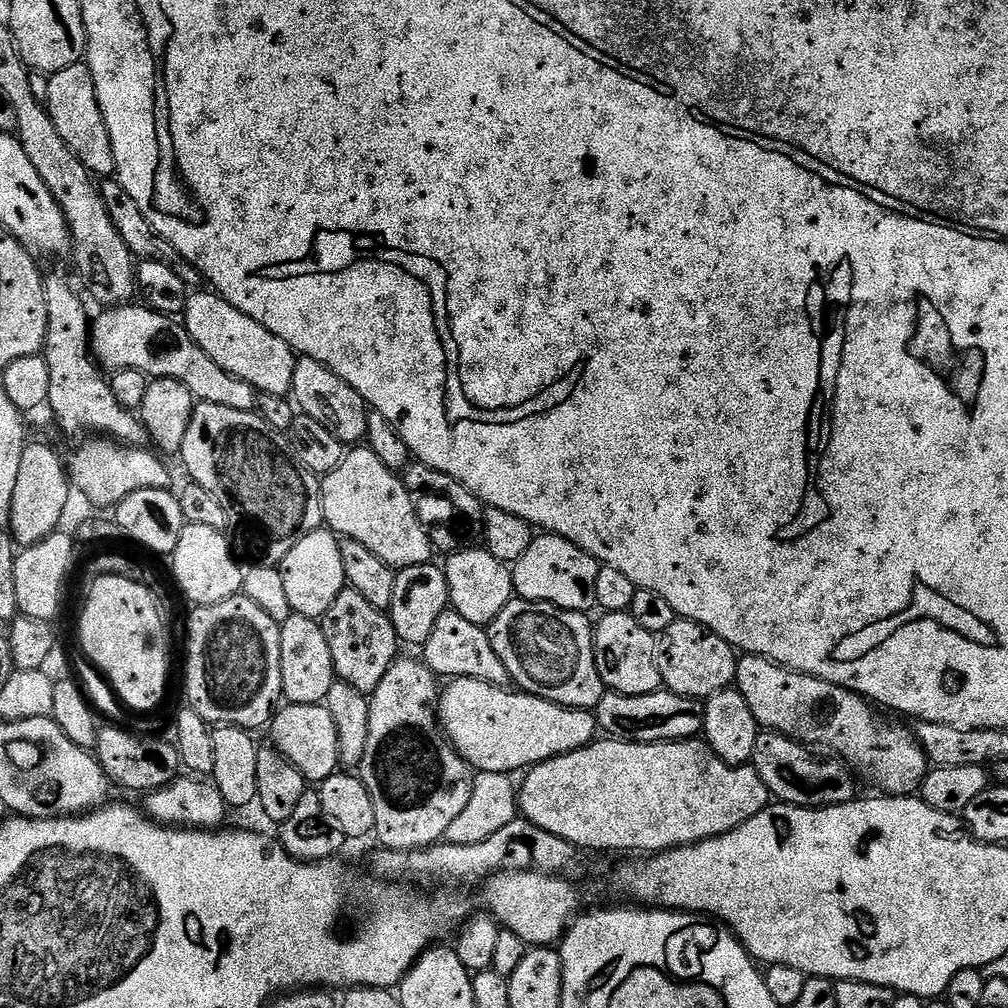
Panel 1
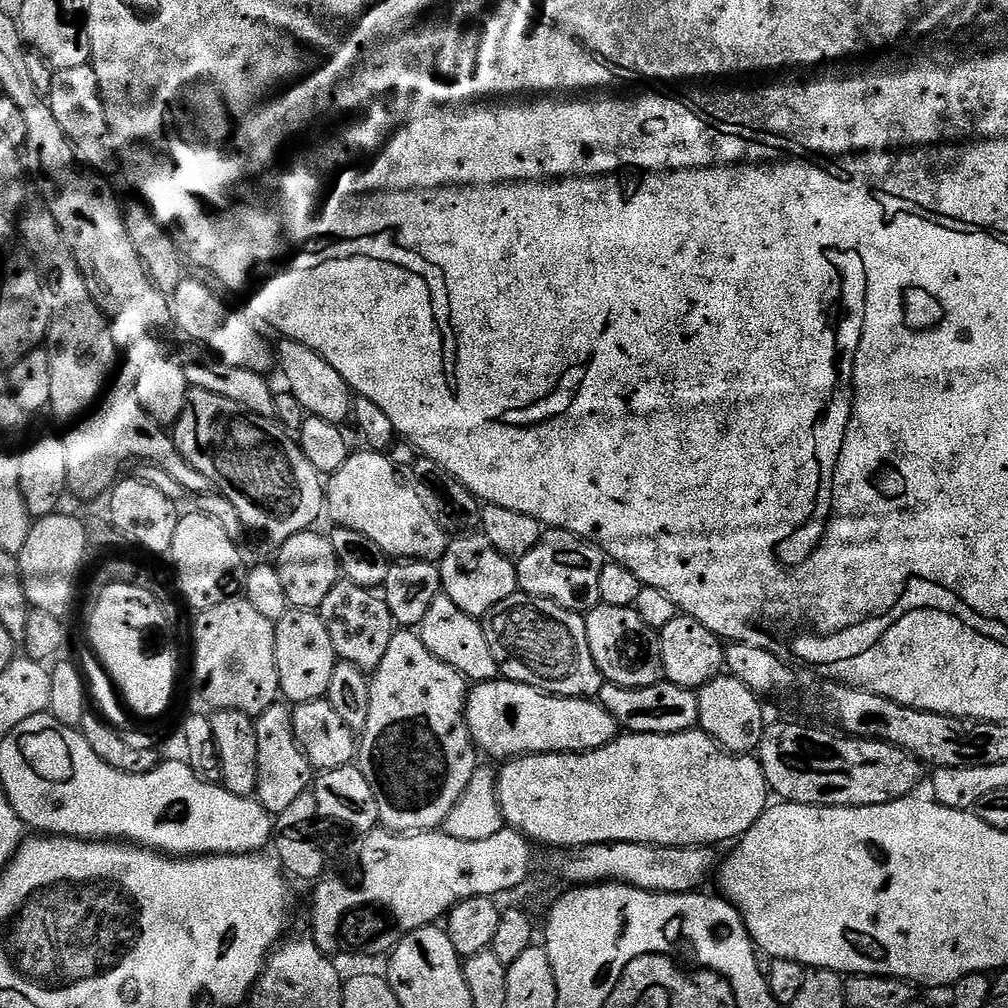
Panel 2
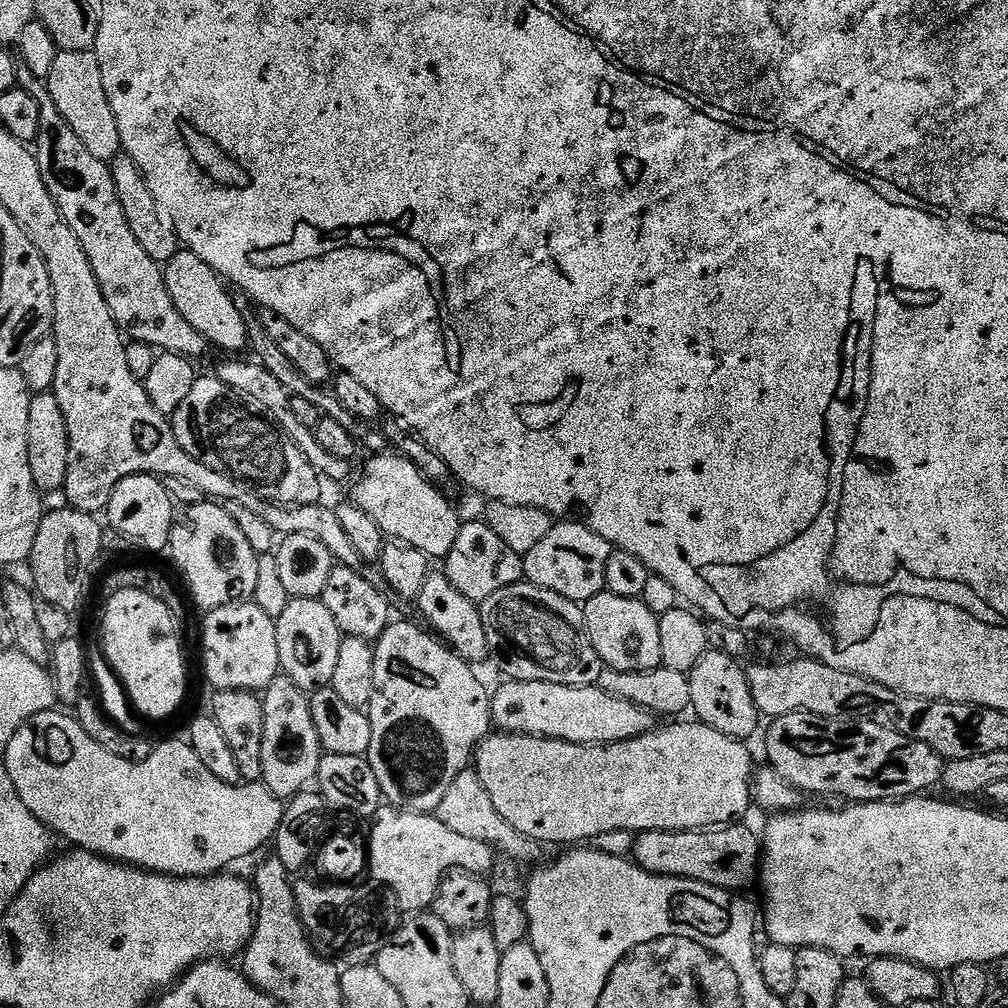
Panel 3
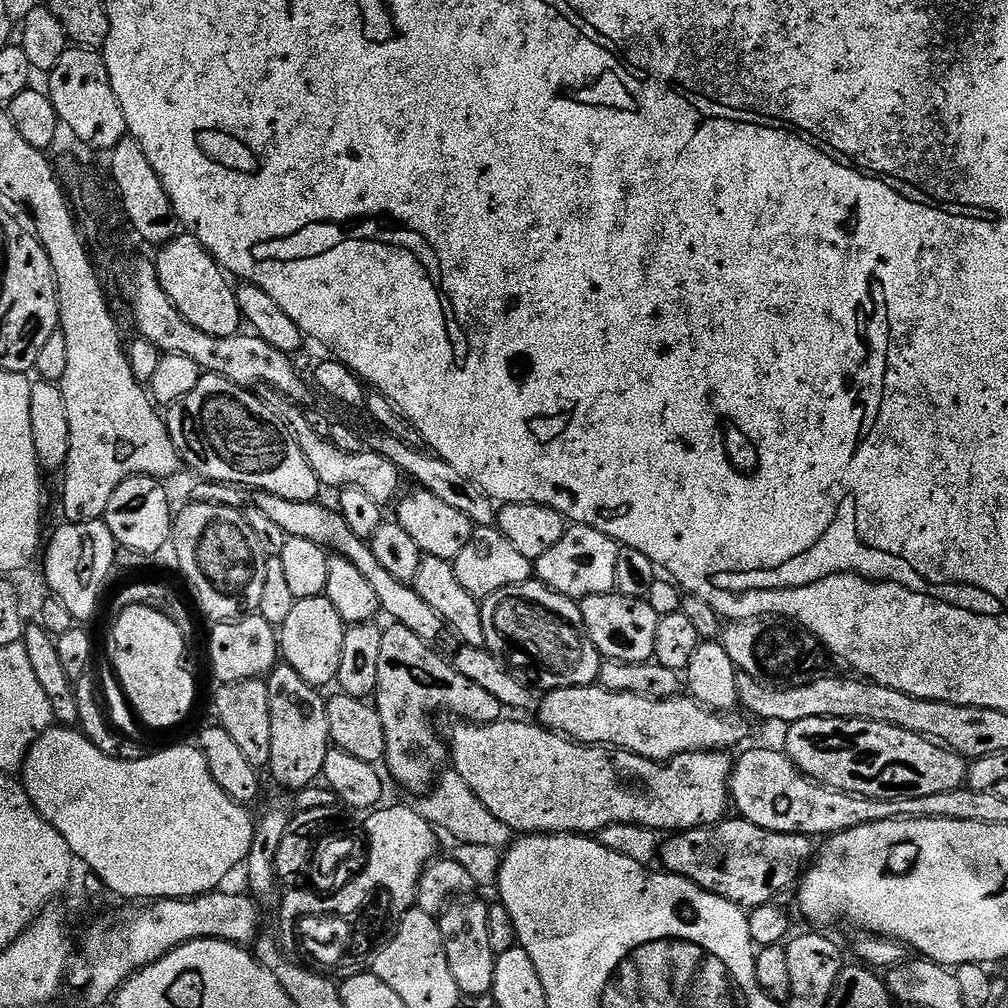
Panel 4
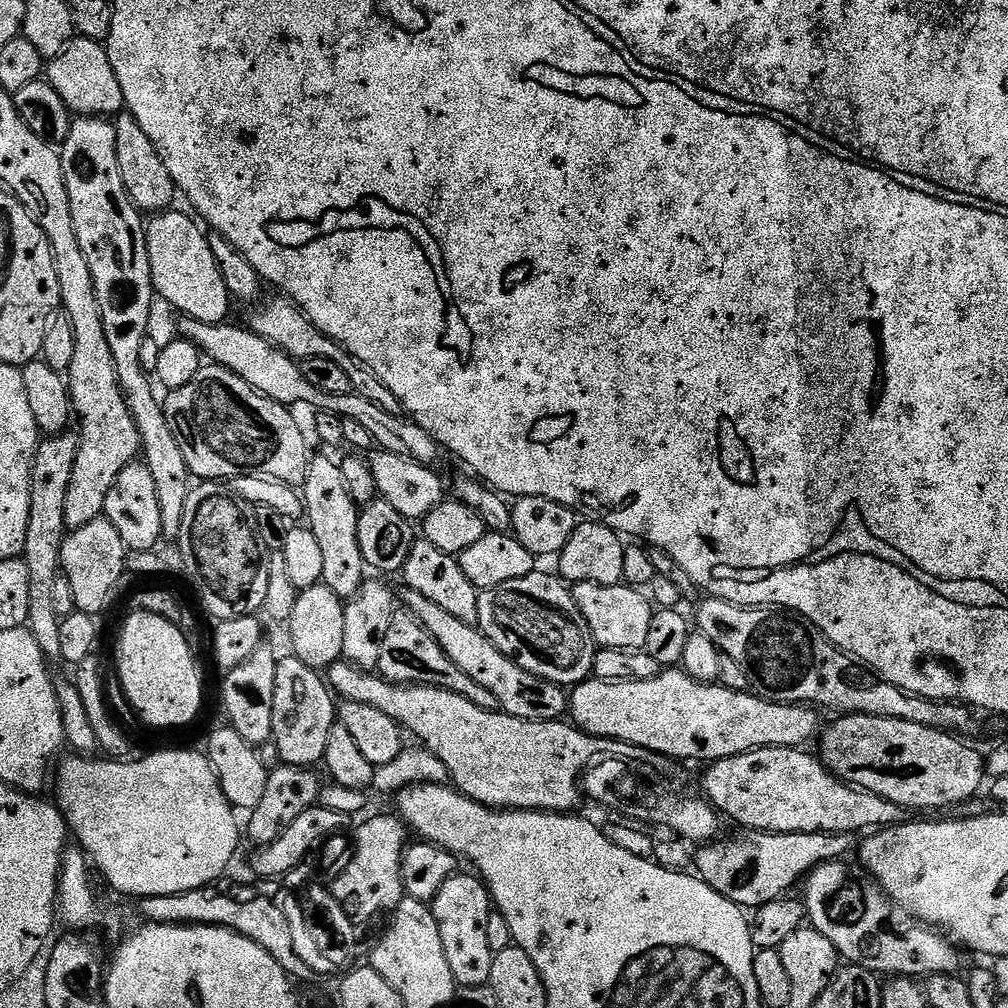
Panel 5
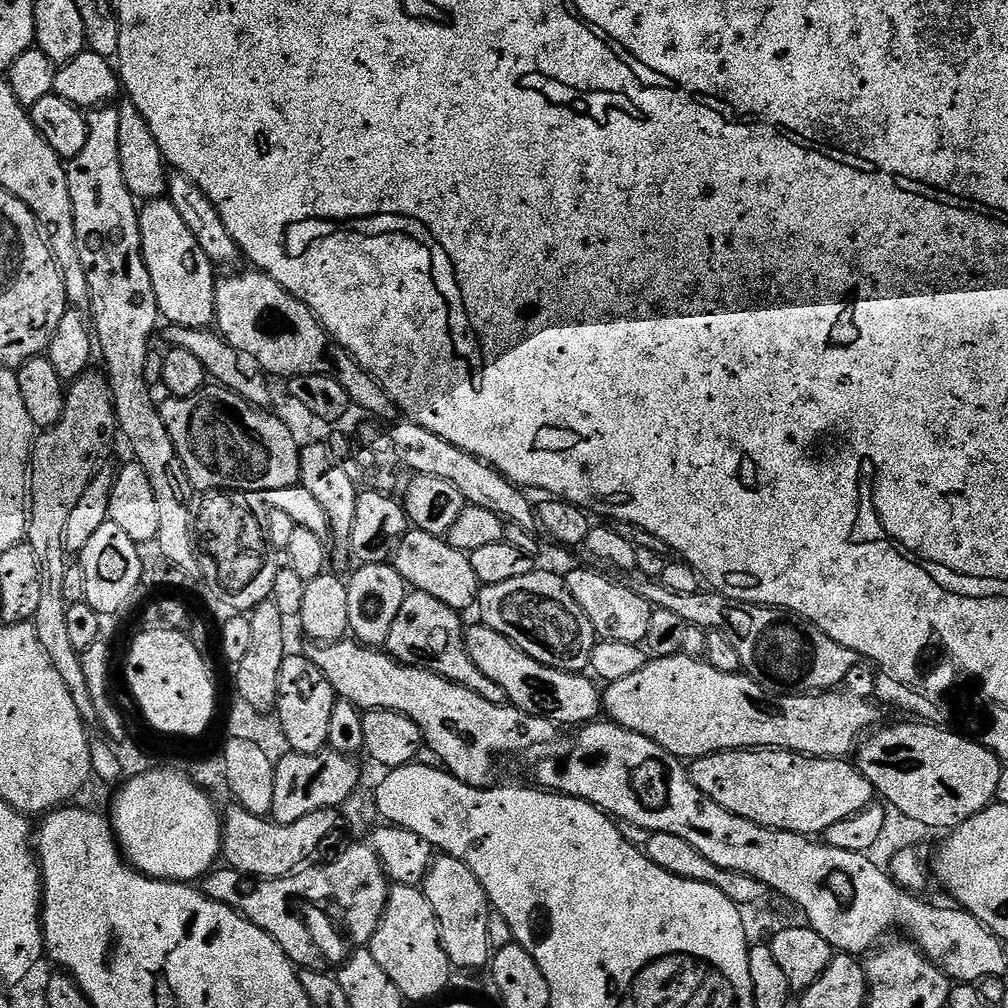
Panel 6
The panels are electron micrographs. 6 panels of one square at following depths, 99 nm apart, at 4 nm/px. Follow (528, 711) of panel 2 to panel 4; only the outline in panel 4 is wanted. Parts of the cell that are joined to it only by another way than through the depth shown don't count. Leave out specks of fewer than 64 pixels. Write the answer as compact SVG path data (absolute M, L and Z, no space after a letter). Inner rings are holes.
M587 684L573 688L554 688L543 693L544 701L540 704L539 723L549 732L559 732L578 744L589 746L607 746L625 748L632 756L642 756L646 760L667 762L687 752L714 752L732 750L748 736L748 724L743 715L721 714L710 708L704 708L697 700L687 695L669 696L652 700L649 696L639 696L633 692L611 692L599 686Z

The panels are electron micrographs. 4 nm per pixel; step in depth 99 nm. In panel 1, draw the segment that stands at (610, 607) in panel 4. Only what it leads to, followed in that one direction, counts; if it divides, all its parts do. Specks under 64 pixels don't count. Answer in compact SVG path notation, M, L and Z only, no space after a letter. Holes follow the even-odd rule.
M631 611L627 612L606 612L599 617L600 621L595 621L594 635L592 645L594 646L594 654L596 655L596 665L598 666L598 674L602 678L605 689L621 692L623 696L641 696L642 694L650 694L651 692L661 691L660 671L658 670L658 662L656 661L656 636L650 630L642 630L642 626L638 626L638 622L634 622Z

